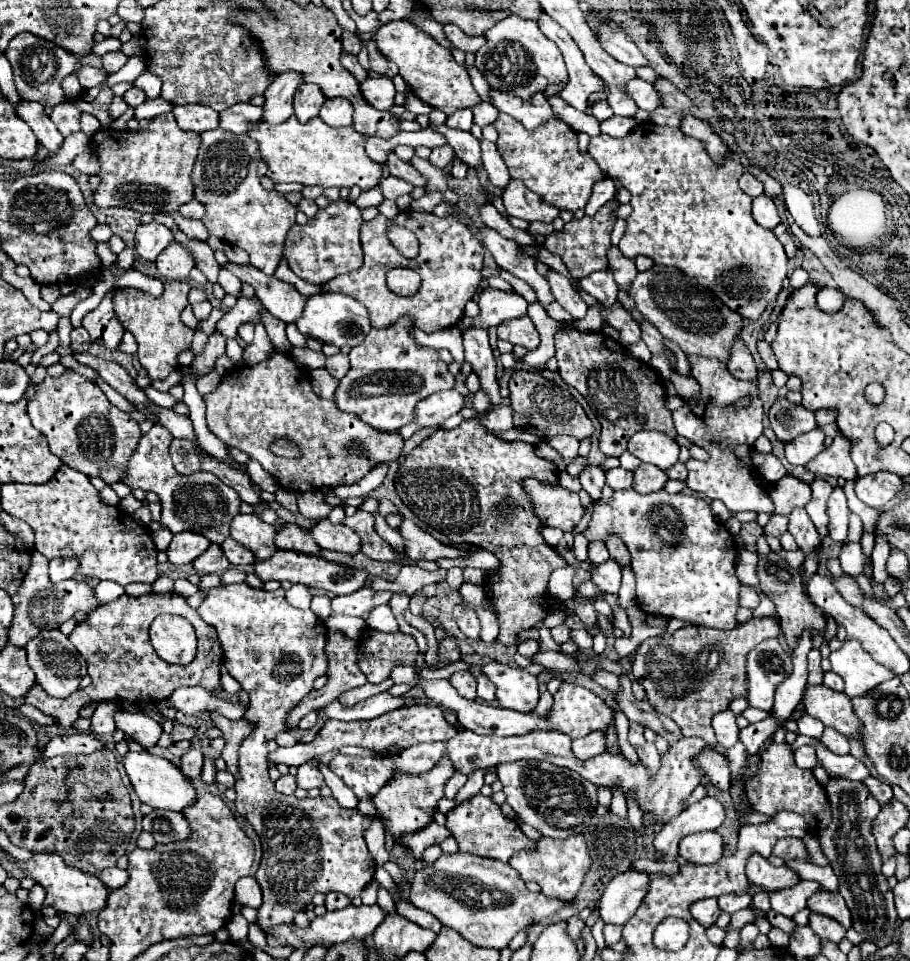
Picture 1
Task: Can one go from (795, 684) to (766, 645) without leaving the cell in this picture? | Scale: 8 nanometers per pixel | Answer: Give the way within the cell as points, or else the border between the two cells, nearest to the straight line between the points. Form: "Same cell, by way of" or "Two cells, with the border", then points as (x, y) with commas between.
Two cells, with the border (772, 709), (774, 704), (775, 690), (793, 673), (793, 663), (791, 657)

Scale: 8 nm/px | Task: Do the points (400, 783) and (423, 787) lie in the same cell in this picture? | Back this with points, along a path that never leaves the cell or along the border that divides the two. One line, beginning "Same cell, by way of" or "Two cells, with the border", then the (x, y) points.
Same cell, by way of (412, 782)

